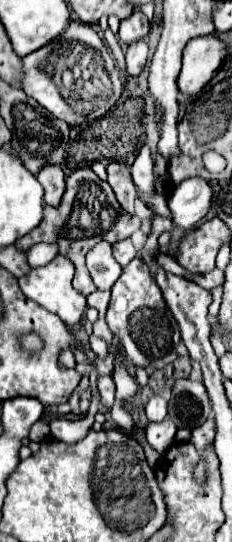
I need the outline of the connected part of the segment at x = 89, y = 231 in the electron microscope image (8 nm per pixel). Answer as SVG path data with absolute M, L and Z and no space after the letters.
M78 168L74 174L70 174L66 178L66 192L62 198L62 204L58 208L50 208L44 206L44 220L38 228L34 228L30 234L26 234L22 240L16 242L18 248L26 250L32 248L38 242L56 242L60 246L60 254L68 256L72 260L72 264L76 266L76 276L74 276L74 288L78 292L82 292L84 296L92 294L96 290L90 272L86 268L84 256L86 252L98 244L100 240L108 240L108 242L118 242L128 238L134 230L140 228L140 218L136 214L130 214L130 224L126 218L126 212L122 210L122 206L116 202L114 198L114 206L112 202L108 202L110 190L104 188L104 182L100 182L100 178L92 172L92 168Z

